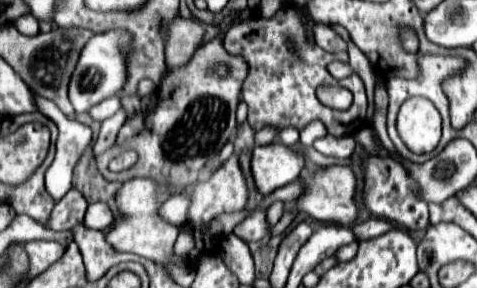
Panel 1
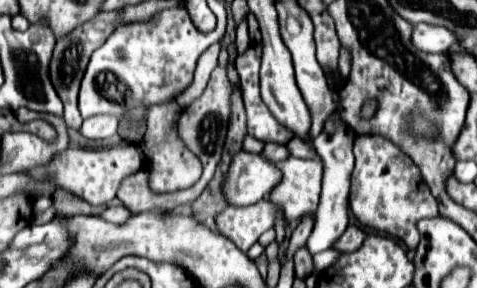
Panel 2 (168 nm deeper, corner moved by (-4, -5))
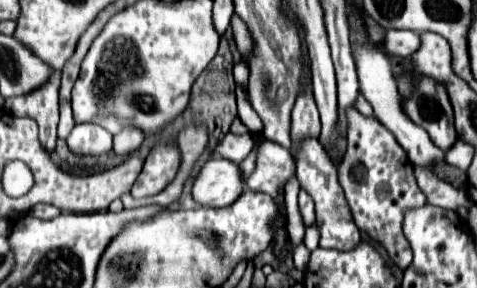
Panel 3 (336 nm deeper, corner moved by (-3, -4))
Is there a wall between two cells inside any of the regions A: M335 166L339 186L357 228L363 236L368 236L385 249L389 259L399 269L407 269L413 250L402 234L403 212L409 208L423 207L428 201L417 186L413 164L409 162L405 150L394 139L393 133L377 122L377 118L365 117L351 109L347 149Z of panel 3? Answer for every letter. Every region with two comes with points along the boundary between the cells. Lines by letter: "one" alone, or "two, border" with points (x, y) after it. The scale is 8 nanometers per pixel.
A: one

